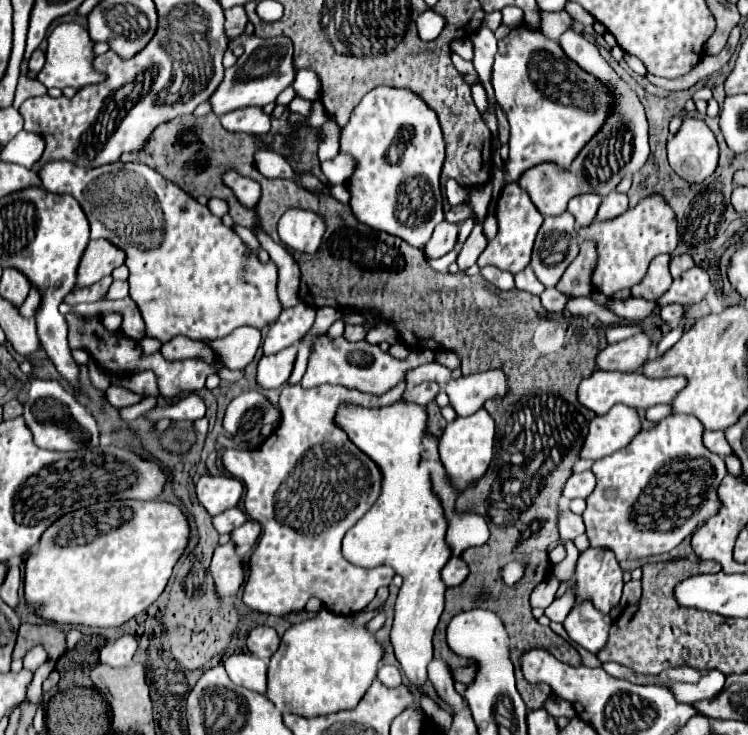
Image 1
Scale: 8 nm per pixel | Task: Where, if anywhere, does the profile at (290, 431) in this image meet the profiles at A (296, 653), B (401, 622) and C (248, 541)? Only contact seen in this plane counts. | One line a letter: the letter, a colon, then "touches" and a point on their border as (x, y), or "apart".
A: touches (335, 612)
B: touches (380, 476)
C: touches (258, 537)

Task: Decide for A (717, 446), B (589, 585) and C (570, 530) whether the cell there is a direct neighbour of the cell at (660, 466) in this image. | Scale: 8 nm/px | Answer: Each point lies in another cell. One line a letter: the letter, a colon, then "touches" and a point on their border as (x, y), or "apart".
A: touches (708, 449)
B: touches (606, 548)
C: touches (583, 522)

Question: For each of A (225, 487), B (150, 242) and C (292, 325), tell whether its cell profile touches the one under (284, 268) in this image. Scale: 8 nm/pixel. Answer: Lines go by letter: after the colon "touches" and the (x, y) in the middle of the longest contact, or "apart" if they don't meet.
A: apart
B: touches (276, 283)
C: touches (291, 307)

